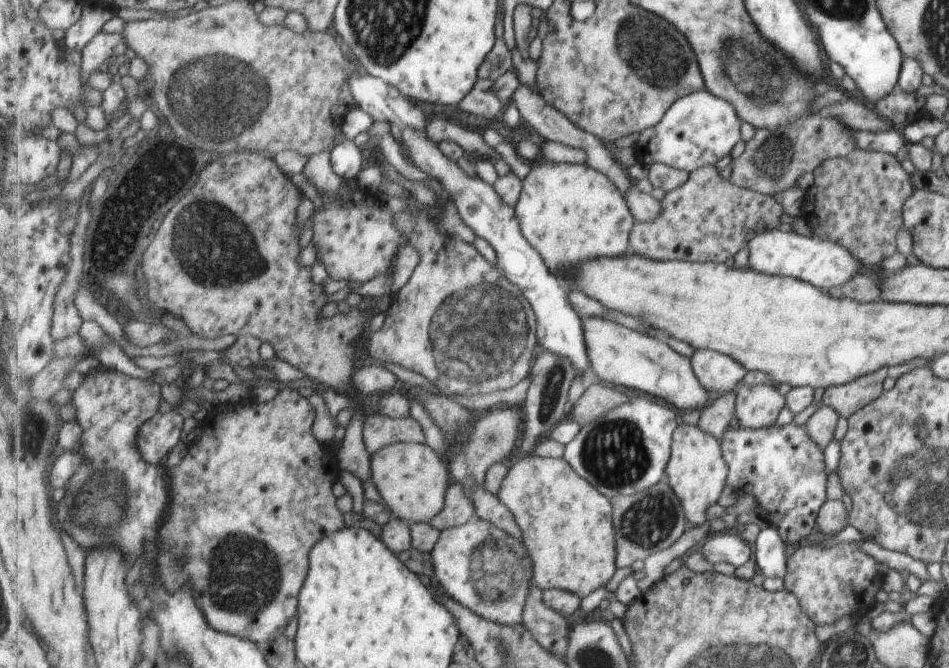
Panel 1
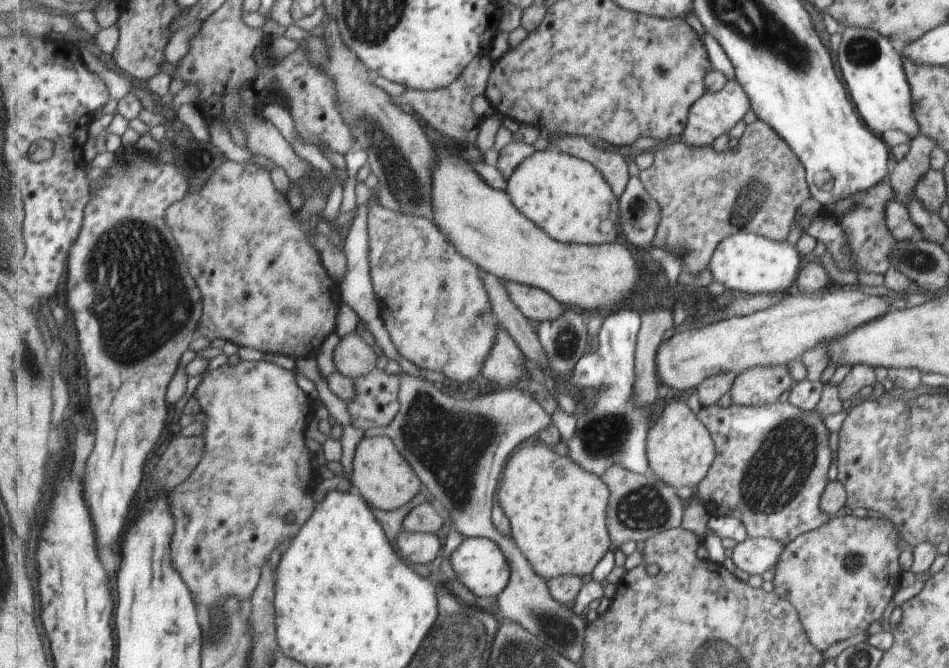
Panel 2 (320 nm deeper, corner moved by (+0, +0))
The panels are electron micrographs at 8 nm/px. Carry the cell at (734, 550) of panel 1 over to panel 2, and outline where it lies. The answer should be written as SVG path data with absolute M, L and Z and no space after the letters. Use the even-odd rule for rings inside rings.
M769 537L745 538L731 552L734 568L744 577L763 574L779 561L785 544Z

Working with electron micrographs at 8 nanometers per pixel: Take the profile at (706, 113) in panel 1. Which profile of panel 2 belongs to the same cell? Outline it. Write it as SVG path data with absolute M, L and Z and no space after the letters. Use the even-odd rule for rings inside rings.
M727 79L718 91L712 93L704 91L699 100L689 109L688 124L685 125L684 133L677 140L692 147L711 145L720 134L727 133L743 118L743 114L749 110L750 100L747 100L747 97L747 92L735 79Z

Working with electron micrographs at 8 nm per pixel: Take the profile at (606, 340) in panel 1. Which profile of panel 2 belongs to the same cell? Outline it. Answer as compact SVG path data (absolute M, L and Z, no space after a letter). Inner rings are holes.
M505 280L502 283L507 289L510 300L535 324L565 316L565 306L549 291L513 281Z

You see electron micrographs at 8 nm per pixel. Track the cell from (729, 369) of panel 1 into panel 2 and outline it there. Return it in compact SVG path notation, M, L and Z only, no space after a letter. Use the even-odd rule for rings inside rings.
M840 288L811 295L790 292L762 311L677 331L659 345L656 371L665 385L681 393L719 373L731 371L738 375L756 366L787 365L806 350L827 345L883 312L889 312L883 297L869 296L858 289Z

